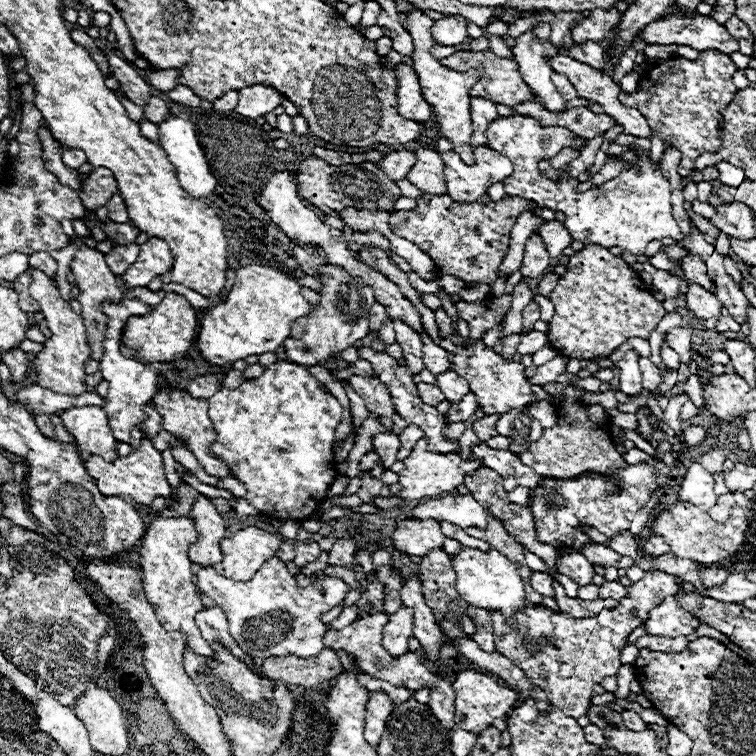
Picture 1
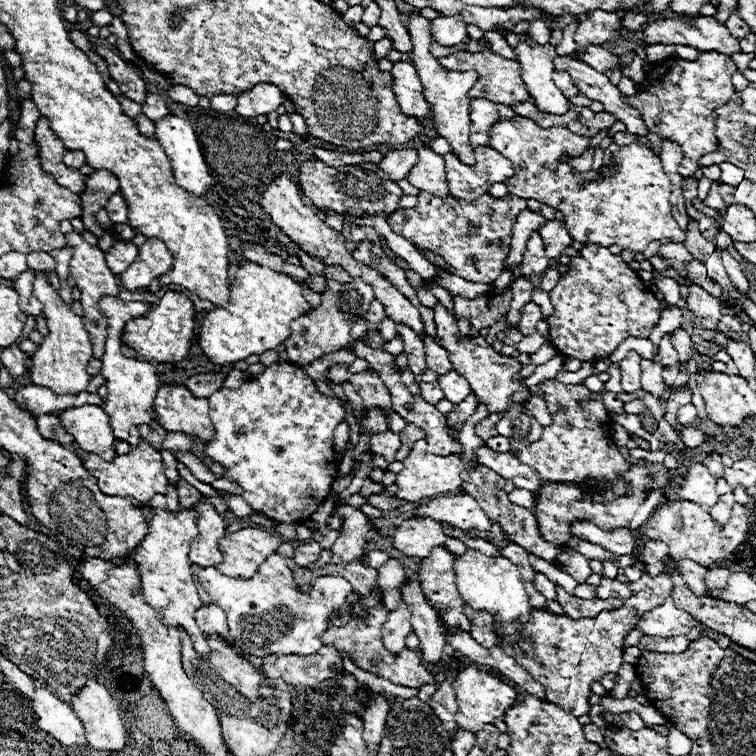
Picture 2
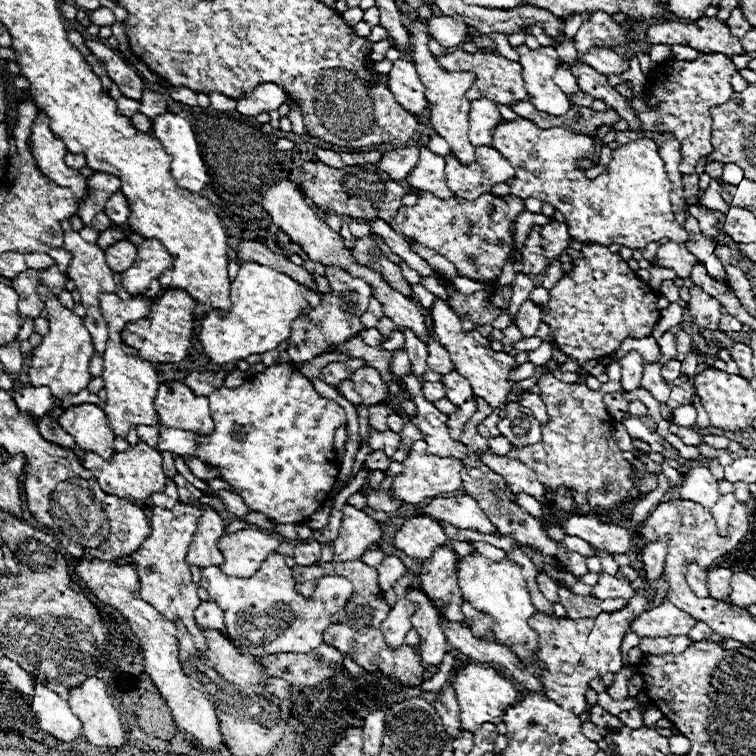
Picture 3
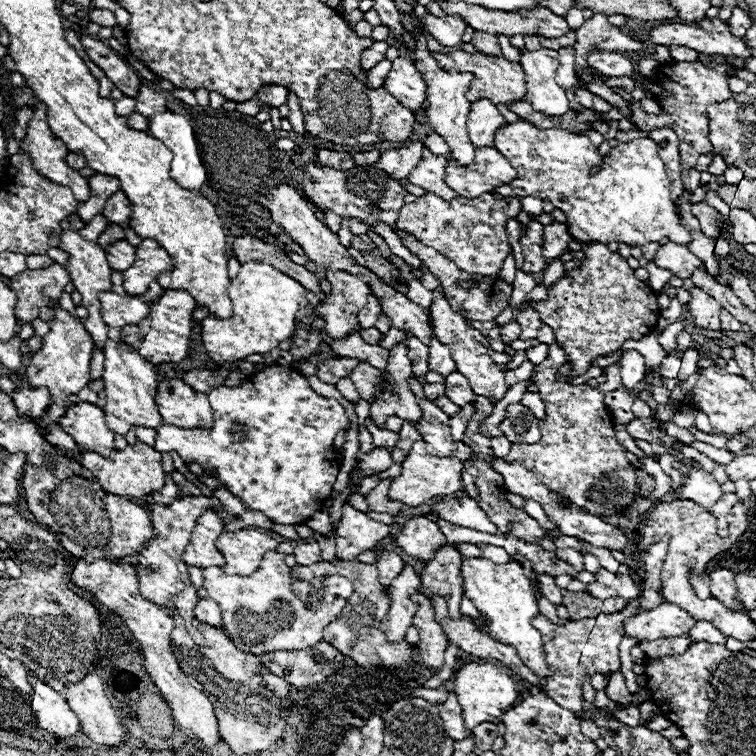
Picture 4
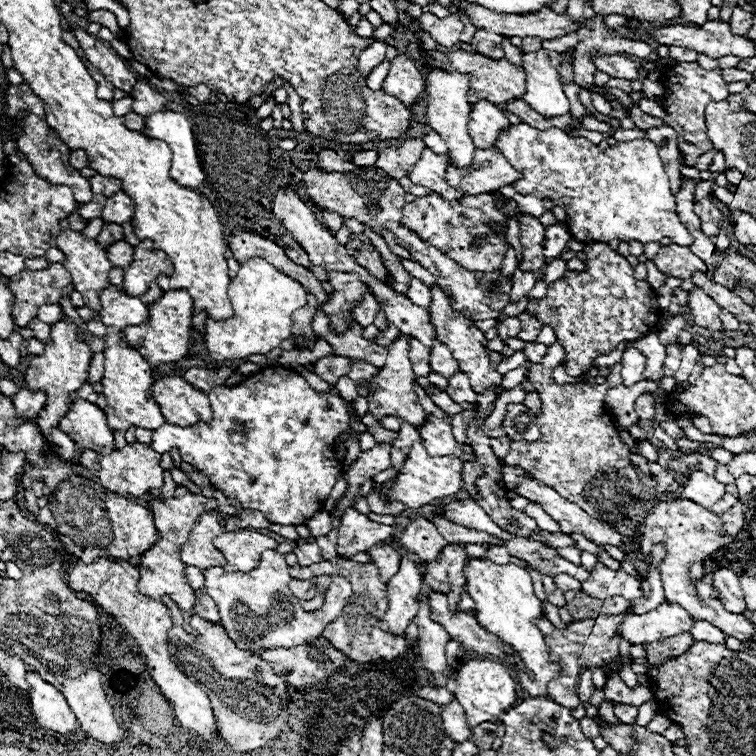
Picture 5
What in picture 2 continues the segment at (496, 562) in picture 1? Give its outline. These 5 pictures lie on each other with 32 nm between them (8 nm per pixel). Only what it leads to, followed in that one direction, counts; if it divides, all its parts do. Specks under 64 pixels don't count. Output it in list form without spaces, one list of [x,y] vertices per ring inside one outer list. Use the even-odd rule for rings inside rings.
[[[468,550],[466,554],[456,558],[456,576],[456,584],[460,584],[464,602],[468,602],[476,610],[486,610],[502,620],[502,638],[522,632],[522,622],[518,618],[530,616],[532,606],[528,602],[524,582],[516,564],[512,564],[508,558],[486,558],[478,550]]]

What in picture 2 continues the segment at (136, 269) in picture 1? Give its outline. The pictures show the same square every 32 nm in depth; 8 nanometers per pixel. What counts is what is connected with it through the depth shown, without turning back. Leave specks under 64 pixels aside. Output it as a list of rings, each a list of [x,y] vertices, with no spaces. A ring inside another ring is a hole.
[[[146,240],[138,246],[138,258],[126,272],[122,272],[122,286],[128,292],[144,290],[154,278],[172,268],[172,254],[164,248],[162,240]]]

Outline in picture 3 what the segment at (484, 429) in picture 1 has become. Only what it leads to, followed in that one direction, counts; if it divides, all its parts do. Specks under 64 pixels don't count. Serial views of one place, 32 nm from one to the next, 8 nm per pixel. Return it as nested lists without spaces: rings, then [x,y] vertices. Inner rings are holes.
[[[494,408],[494,412],[478,424],[478,432],[480,432],[484,438],[494,438],[494,436],[500,436],[498,422],[502,420],[502,414],[504,414],[504,408]]]

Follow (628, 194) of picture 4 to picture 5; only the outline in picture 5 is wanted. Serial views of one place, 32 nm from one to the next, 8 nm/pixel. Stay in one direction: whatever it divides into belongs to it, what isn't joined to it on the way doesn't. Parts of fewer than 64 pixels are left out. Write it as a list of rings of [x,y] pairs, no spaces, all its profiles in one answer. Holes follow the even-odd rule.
[[[522,122],[502,132],[496,148],[514,168],[524,172],[524,180],[512,184],[516,192],[550,198],[554,204],[566,206],[567,226],[576,240],[610,242],[618,238],[648,244],[670,238],[678,246],[690,246],[694,240],[678,220],[670,180],[658,148],[650,140],[618,142],[602,152],[590,140],[572,138],[560,128],[538,130]]]

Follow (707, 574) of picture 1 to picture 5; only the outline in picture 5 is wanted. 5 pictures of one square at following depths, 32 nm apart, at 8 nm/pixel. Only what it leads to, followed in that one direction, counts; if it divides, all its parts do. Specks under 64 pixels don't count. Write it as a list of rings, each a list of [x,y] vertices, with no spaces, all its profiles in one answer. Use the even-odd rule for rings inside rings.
[[[716,570],[714,574],[714,588],[720,592],[720,602],[730,610],[730,612],[738,612],[744,614],[746,612],[746,604],[744,604],[744,596],[738,584],[738,576],[730,570]]]

